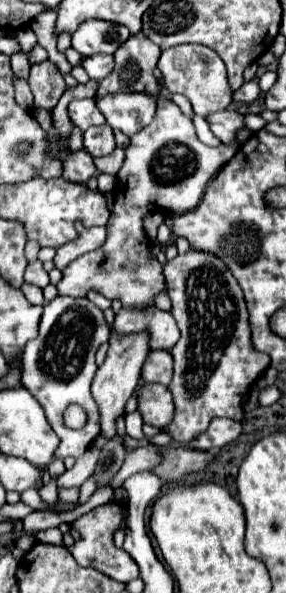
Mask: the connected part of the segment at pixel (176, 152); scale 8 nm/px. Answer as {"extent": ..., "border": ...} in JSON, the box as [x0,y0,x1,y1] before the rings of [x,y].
{"extent":[57,97,237,307],"border":[[[159,97],[157,101],[159,109],[155,119],[141,129],[139,133],[135,133],[129,141],[129,147],[125,149],[125,161],[123,167],[117,173],[117,187],[115,187],[115,211],[109,219],[107,225],[107,241],[89,253],[83,253],[81,257],[73,259],[65,269],[63,269],[63,279],[59,281],[57,289],[59,295],[69,295],[69,297],[85,297],[89,289],[95,289],[99,293],[103,293],[109,299],[121,299],[121,303],[125,307],[129,305],[139,305],[139,307],[151,307],[153,305],[153,297],[161,291],[165,291],[165,277],[163,275],[163,267],[159,261],[151,261],[149,259],[149,237],[143,231],[143,217],[157,209],[157,207],[171,207],[171,212],[176,215],[191,211],[197,207],[197,203],[203,197],[205,185],[209,183],[209,179],[217,173],[217,169],[221,165],[225,165],[235,153],[237,147],[235,145],[219,145],[219,147],[209,147],[203,145],[197,135],[195,135],[195,127],[191,123],[191,119],[171,101],[165,97]]]}

